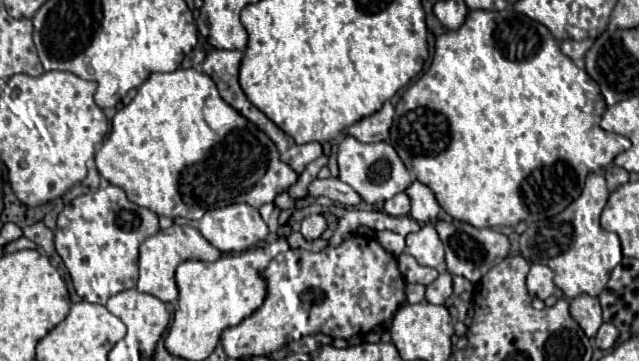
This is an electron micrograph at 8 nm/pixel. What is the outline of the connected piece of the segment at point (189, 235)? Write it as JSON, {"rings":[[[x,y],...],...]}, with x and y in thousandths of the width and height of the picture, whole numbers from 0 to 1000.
{"rings":[[[268,623],[264,634],[252,634],[249,645],[230,657],[218,684],[218,778],[214,801],[221,812],[233,812],[252,834],[279,828],[279,801],[274,784],[274,748],[280,729],[293,717],[311,723],[340,723],[346,717],[346,695],[336,690],[305,629],[299,623]]]}

